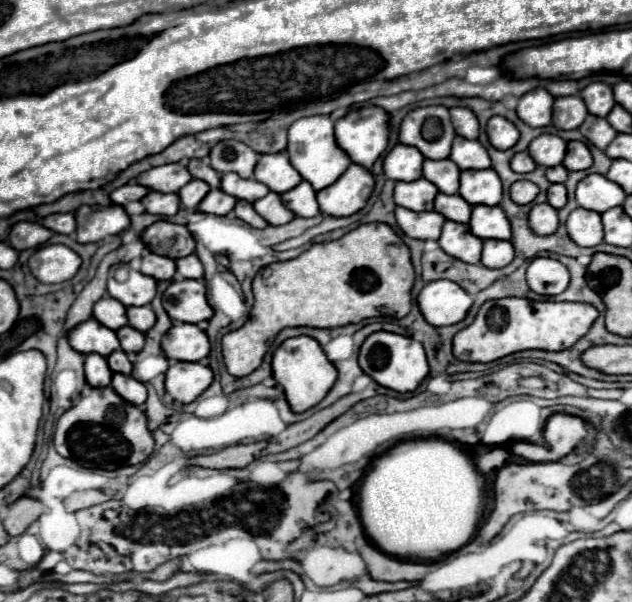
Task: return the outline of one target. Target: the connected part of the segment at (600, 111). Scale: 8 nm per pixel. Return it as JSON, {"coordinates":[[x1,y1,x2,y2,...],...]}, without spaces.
{"coordinates":[[591,83,581,91,581,99,587,105,587,111,597,117,607,117,609,111,615,107,613,91,605,83]]}

